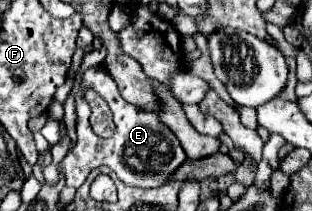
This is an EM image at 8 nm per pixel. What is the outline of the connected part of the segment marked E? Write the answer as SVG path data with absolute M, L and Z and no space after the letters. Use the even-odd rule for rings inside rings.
M103 66L89 68L83 74L81 88L75 94L75 112L77 112L77 146L61 162L65 172L65 184L71 188L79 188L85 182L87 174L97 166L109 166L127 186L157 188L163 186L169 180L169 176L175 174L175 170L187 160L177 136L159 120L157 114L125 102L117 90L115 80ZM87 88L93 88L109 104L109 110L113 114L115 134L107 140L99 140L95 134L91 134L91 126L87 120L87 102L83 98L83 92L87 92Z

